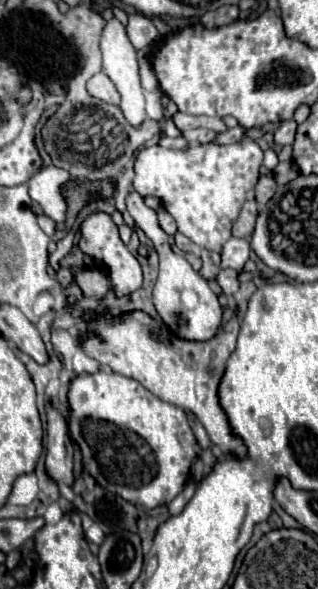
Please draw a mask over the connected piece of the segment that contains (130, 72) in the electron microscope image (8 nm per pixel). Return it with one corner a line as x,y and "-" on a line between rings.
114,18
106,24
104,32
102,32
102,40
100,40
100,48
102,48
102,56
104,56
104,72
110,76
110,80
114,82
114,86
118,88
122,102
120,108
126,116
126,120
132,126
138,126
146,120
146,110
144,110
144,90
140,86
140,74
138,74
138,60
136,60
136,48
130,44
124,26

